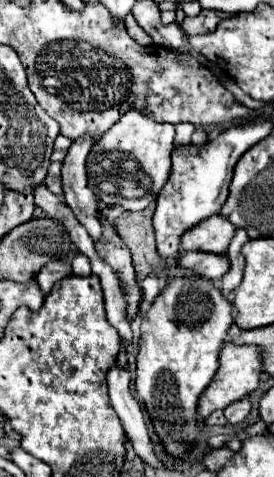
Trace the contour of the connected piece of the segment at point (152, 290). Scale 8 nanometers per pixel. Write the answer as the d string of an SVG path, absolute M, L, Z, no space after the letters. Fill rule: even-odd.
M149 275L147 279L141 281L141 285L143 285L143 289L145 289L143 309L147 309L147 307L153 303L153 299L159 295L159 291L161 291L161 279L155 277L155 275Z

